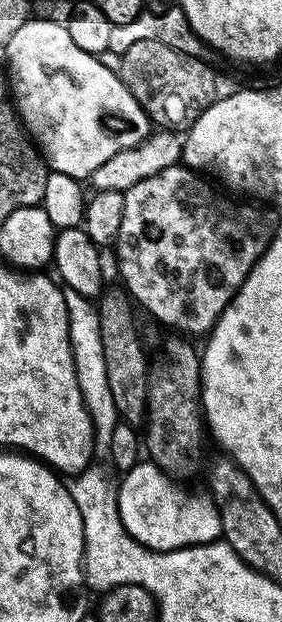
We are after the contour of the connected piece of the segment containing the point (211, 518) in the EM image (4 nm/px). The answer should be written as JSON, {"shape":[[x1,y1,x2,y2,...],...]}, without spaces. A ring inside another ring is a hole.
{"shape":[[140,462,123,473,119,485,118,510,122,526,126,526,142,546,159,552,173,552,175,548,207,544,220,536,220,515,207,495,144,496,144,468]]}

